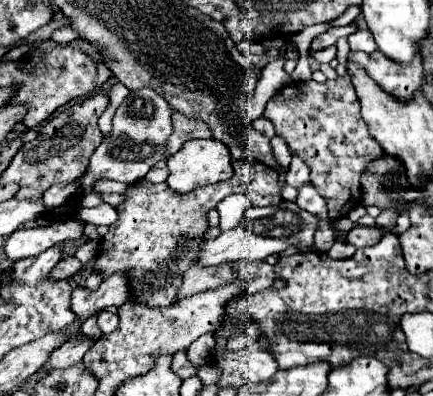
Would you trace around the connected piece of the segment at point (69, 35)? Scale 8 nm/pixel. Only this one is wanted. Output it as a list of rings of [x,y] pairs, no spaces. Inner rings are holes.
[[[61,27],[61,29],[53,31],[51,39],[53,39],[53,41],[59,41],[59,43],[71,43],[73,39],[77,39],[77,35],[75,35],[73,29],[69,29],[69,27]]]

